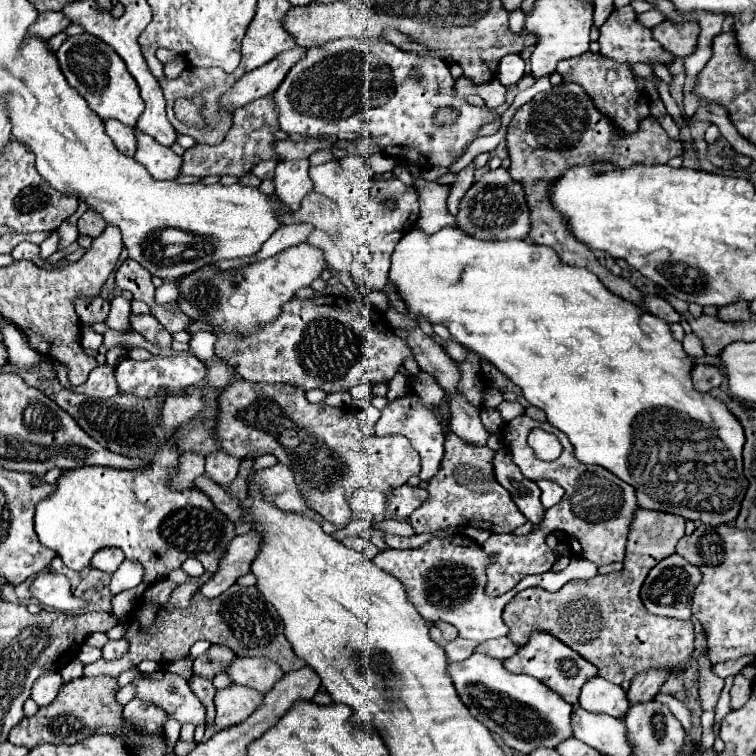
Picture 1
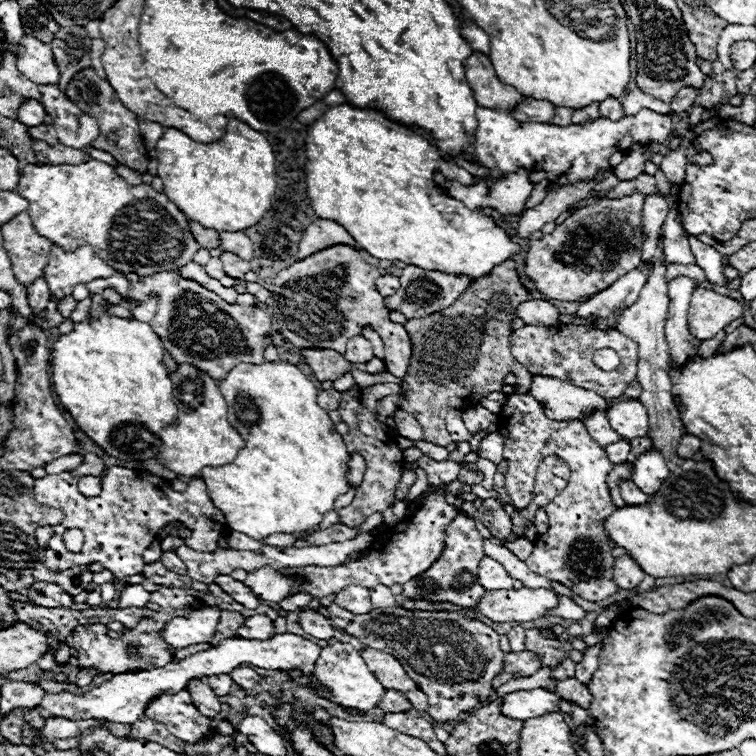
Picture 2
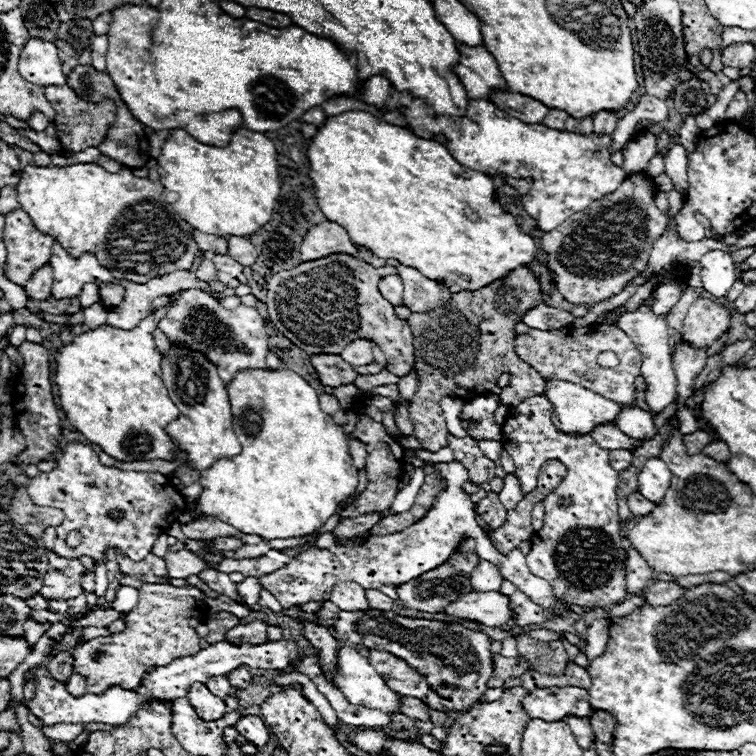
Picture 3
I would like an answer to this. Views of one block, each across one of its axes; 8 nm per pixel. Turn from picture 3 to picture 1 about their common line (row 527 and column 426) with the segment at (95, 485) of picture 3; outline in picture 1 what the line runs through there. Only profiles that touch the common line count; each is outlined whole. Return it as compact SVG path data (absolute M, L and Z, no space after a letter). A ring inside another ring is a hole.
M340 38L320 48L306 50L306 54L290 68L282 84L276 88L272 100L278 114L278 124L286 134L298 132L312 138L332 136L340 140L370 138L386 156L406 160L424 170L434 166L452 166L478 138L480 128L500 118L490 108L472 106L464 98L456 96L456 80L444 60L408 54L386 40L368 38ZM442 106L452 106L458 112L458 120L450 126L438 128L434 124L434 112Z

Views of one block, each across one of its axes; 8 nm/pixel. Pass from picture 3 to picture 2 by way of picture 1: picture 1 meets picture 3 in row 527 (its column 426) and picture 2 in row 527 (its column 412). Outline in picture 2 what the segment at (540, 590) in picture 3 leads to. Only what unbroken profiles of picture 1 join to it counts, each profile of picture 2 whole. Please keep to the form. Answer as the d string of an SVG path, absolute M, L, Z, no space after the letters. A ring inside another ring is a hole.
M428 494L422 508L410 520L398 522L388 532L376 536L372 546L354 562L338 564L338 566L304 566L304 568L282 568L278 570L284 576L300 576L304 582L300 584L298 592L306 592L312 598L324 598L330 594L340 592L340 588L348 584L364 584L366 588L374 588L378 584L392 586L404 584L410 578L426 572L442 554L444 550L444 536L448 524L460 514L462 510L446 502L446 494Z

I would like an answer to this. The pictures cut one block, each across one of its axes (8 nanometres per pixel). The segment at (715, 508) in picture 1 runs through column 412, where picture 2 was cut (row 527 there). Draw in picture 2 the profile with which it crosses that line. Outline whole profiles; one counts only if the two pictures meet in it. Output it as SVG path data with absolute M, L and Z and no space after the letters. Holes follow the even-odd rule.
M264 362L264 364L238 364L236 368L232 368L228 372L228 376L224 380L218 382L218 388L220 392L224 394L226 398L226 404L228 404L228 420L230 424L238 430L238 434L242 436L244 440L244 448L238 452L236 460L232 464L224 464L220 468L204 468L200 472L200 478L204 480L206 484L206 490L208 490L208 496L212 500L212 504L224 512L224 518L226 518L226 524L230 530L236 530L236 532L242 532L250 538L256 538L256 540L262 540L270 534L298 534L298 532L310 532L314 528L318 528L318 524L322 522L322 516L326 512L330 512L334 508L334 500L348 492L350 490L350 484L348 484L348 460L350 460L350 452L346 450L344 442L342 442L342 436L336 432L336 426L334 422L330 420L330 416L316 404L316 386L314 382L310 382L302 372L300 368L296 368L294 364L274 364L274 362Z

